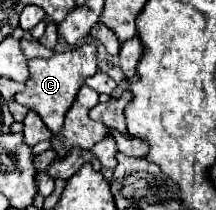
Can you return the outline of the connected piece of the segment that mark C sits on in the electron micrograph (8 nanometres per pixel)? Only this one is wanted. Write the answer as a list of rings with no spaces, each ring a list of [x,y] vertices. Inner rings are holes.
[[[82,45],[64,53],[56,53],[50,59],[30,59],[28,61],[28,69],[30,69],[30,77],[26,81],[26,89],[22,93],[16,93],[16,101],[32,111],[36,111],[42,121],[46,123],[46,127],[52,133],[58,133],[64,125],[64,115],[70,109],[76,93],[80,91],[80,87],[84,85],[86,77],[96,73],[96,45]]]

